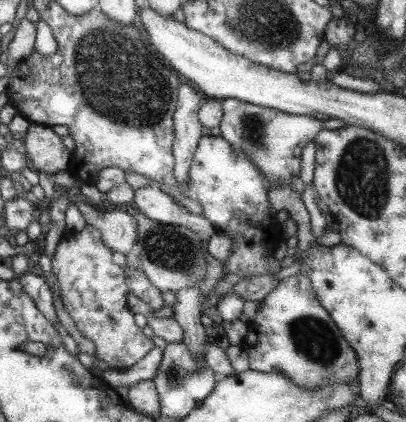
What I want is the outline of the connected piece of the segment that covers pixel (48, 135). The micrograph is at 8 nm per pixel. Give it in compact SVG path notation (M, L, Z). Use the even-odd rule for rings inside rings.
M31 123L23 139L23 151L33 169L46 173L69 170L72 151L63 145L52 127Z

